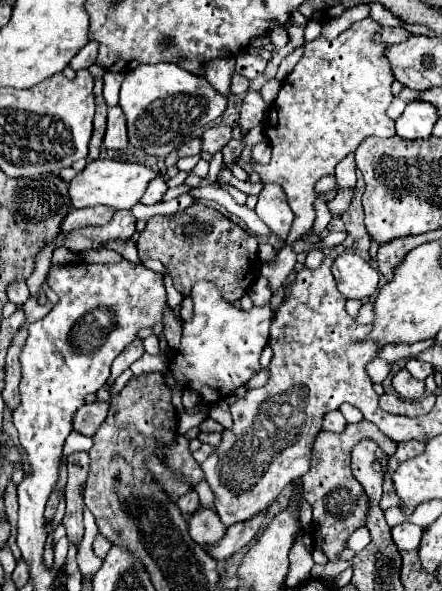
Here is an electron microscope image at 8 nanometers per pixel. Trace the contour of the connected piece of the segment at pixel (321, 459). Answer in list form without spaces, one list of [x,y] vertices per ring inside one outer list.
[[[370,421],[347,424],[342,433],[328,433],[320,431],[316,437],[316,443],[312,447],[312,467],[310,471],[300,479],[304,485],[304,499],[310,503],[316,523],[316,537],[312,537],[314,547],[322,549],[324,555],[330,561],[340,561],[338,553],[346,549],[348,537],[366,523],[366,509],[368,509],[368,497],[362,489],[362,485],[354,479],[350,469],[352,449],[358,441],[369,438],[391,456],[396,452],[397,443],[384,435],[376,425]]]

